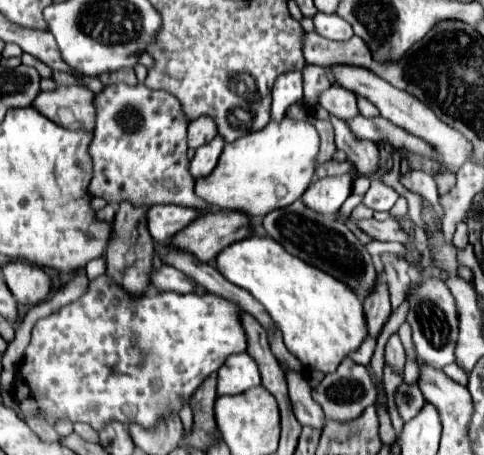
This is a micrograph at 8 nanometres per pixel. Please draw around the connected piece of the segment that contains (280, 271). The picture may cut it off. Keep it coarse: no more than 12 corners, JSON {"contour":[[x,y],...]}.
{"contour":[[269,237],[215,269],[247,289],[309,369],[367,337],[357,295]]}

